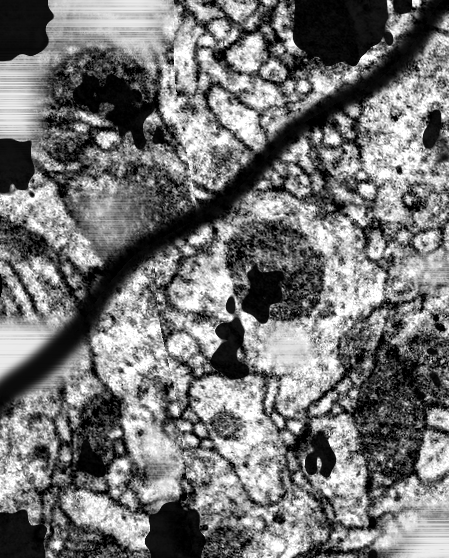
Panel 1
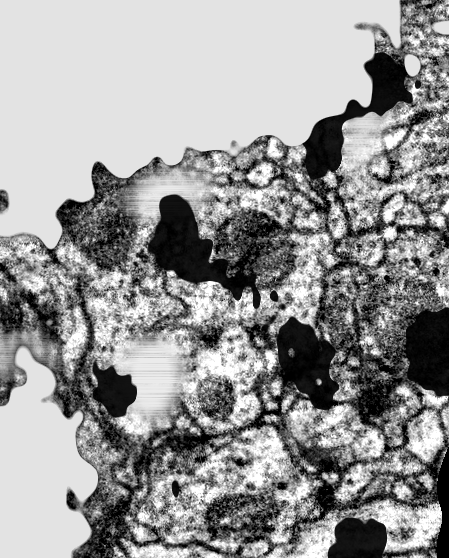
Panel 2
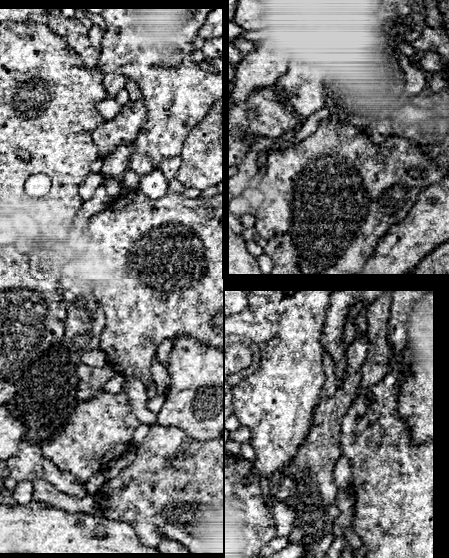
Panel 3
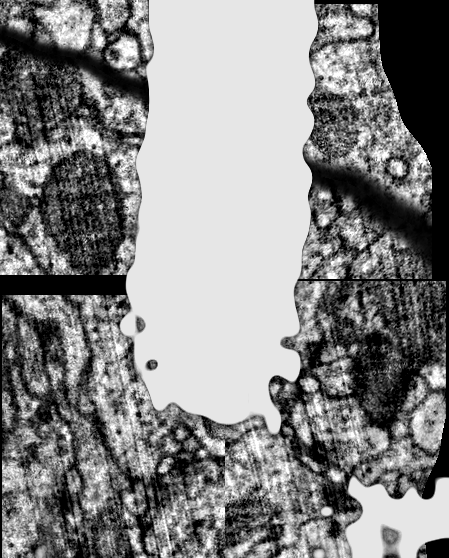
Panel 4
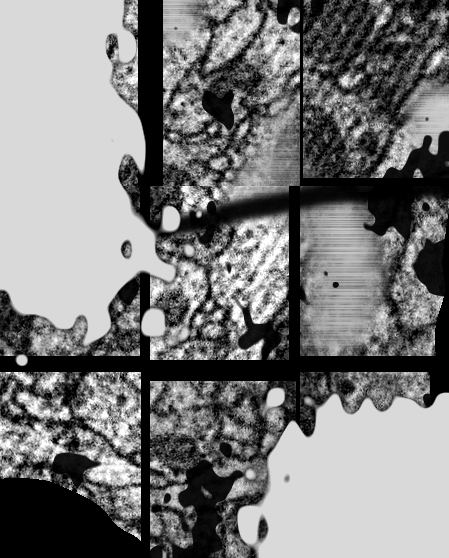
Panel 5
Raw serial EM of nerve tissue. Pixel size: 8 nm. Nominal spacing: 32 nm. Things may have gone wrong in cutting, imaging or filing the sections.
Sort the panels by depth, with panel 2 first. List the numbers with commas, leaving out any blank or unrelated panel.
2, 4, 3, 5, 1

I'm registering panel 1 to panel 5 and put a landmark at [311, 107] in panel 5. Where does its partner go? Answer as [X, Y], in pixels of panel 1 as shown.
[144, 164]

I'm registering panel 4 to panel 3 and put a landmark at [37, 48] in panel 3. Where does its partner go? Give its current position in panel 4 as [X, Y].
[329, 73]

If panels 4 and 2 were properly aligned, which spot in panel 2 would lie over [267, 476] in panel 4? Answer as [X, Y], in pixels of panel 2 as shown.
[261, 475]

